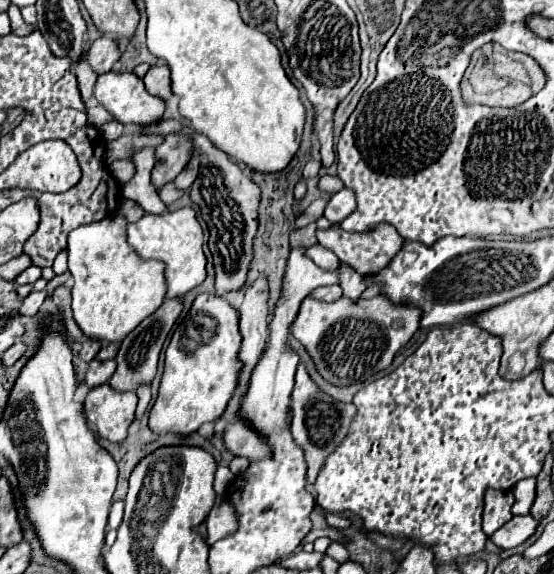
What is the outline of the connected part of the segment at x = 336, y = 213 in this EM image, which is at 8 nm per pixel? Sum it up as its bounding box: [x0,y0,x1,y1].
[324,187,354,223]

